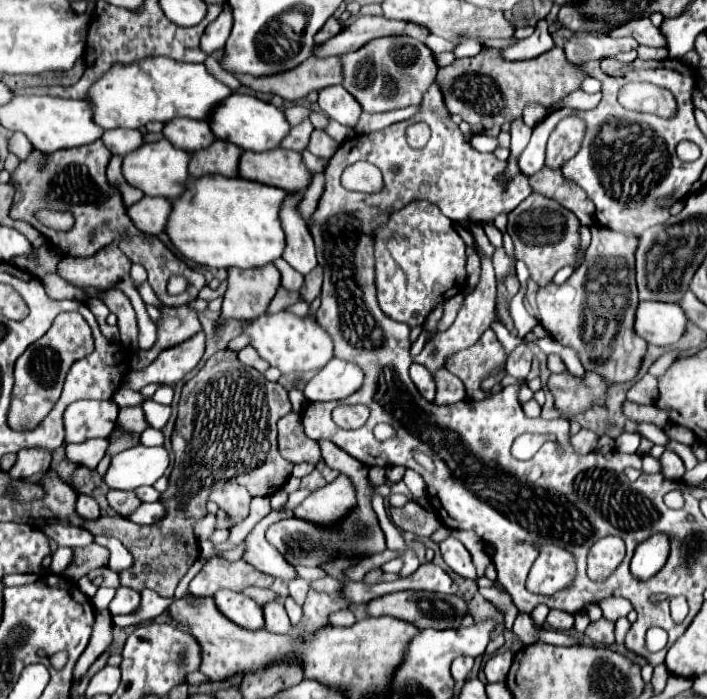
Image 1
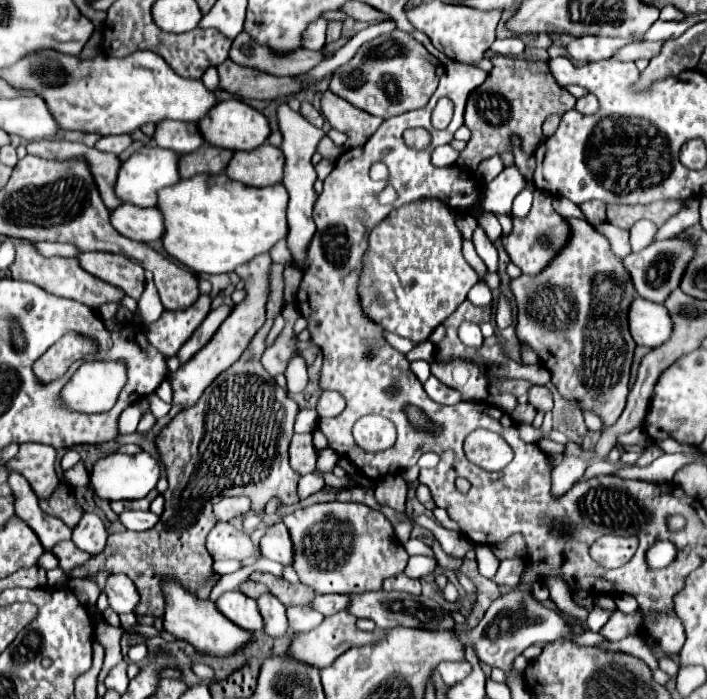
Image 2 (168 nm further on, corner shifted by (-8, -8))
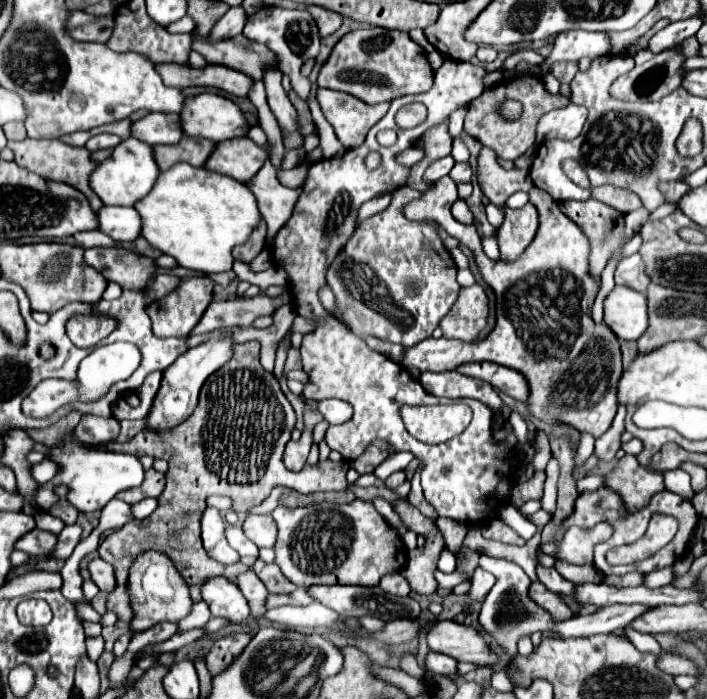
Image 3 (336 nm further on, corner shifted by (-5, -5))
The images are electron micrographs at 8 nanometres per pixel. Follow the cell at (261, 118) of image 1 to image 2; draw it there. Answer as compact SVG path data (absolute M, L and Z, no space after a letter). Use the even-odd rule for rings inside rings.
M224 100L224 102L218 102L212 112L208 112L208 116L204 116L200 122L198 122L198 128L204 136L204 140L212 146L218 146L218 148L228 148L228 150L256 150L260 148L268 136L270 136L270 122L268 118L258 112L256 108L244 104L242 100Z

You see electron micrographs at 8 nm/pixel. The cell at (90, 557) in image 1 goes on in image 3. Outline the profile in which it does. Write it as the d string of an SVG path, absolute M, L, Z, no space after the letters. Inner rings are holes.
M35 527L33 531L29 531L25 537L21 537L21 539L17 541L15 549L25 551L25 553L29 553L29 555L43 555L43 553L53 551L55 543L57 543L57 537L55 537L53 533Z

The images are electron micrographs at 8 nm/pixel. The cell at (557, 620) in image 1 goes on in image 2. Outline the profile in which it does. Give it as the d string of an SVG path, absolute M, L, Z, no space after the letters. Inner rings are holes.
M552 578L552 580L544 582L544 584L548 586L550 598L552 598L552 602L556 604L556 608L562 614L566 614L566 616L570 616L570 618L574 618L578 622L586 622L588 612L580 604L576 604L572 600L572 594L568 594L568 590L566 590L566 586L564 586L564 582L560 578Z

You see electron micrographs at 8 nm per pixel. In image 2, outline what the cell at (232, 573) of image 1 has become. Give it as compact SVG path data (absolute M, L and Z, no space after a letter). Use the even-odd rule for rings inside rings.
M254 572L248 580L266 584L266 586L270 588L270 592L272 592L280 602L284 602L286 606L294 606L294 604L298 604L298 606L304 606L304 604L306 604L306 606L308 606L308 604L312 604L312 600L316 598L316 592L314 592L312 588L302 586L302 584L294 586L294 584L290 584L288 580L276 578L276 576L266 574L266 572Z

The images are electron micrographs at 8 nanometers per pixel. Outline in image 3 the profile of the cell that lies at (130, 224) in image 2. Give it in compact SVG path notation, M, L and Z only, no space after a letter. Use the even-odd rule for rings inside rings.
M103 207L97 211L97 221L99 231L119 243L133 241L141 233L141 217L133 207Z

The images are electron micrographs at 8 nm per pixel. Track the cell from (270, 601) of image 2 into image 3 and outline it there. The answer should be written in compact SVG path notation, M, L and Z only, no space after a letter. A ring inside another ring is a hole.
M247 569L245 573L241 573L241 577L237 577L237 587L241 589L245 599L249 601L251 615L255 619L263 617L265 615L265 597L269 591L261 583L261 579L253 573L253 569Z

